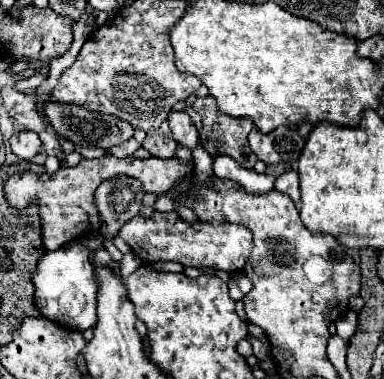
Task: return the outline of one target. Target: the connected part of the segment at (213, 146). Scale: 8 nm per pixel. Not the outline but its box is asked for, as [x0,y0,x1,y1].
[192,98,256,170]

